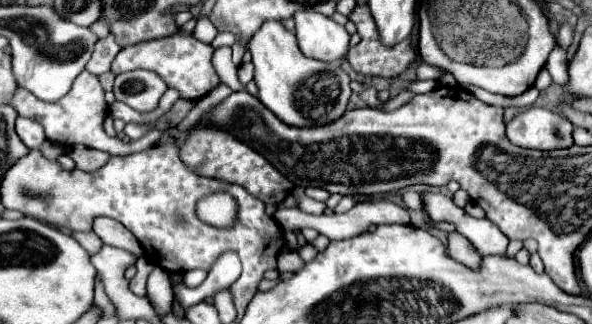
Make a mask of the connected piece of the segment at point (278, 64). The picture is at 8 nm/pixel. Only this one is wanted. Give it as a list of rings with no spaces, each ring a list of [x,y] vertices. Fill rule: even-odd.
[[[265,21],[259,31],[253,33],[253,37],[249,39],[249,51],[253,55],[253,65],[255,65],[255,83],[259,87],[259,101],[271,109],[281,121],[285,121],[287,125],[295,125],[295,127],[311,127],[311,125],[323,125],[329,121],[335,121],[337,117],[341,117],[345,113],[349,95],[351,95],[351,87],[349,87],[349,75],[341,71],[339,65],[335,63],[321,63],[315,59],[309,59],[301,53],[301,49],[297,47],[297,39],[291,31],[287,31],[279,21]],[[319,71],[335,71],[337,83],[339,83],[339,95],[337,99],[331,101],[329,109],[325,109],[325,115],[319,117],[317,121],[311,117],[305,117],[301,111],[297,111],[295,101],[293,101],[293,93],[297,91],[297,85],[305,79],[309,79],[311,75],[319,73]]]

